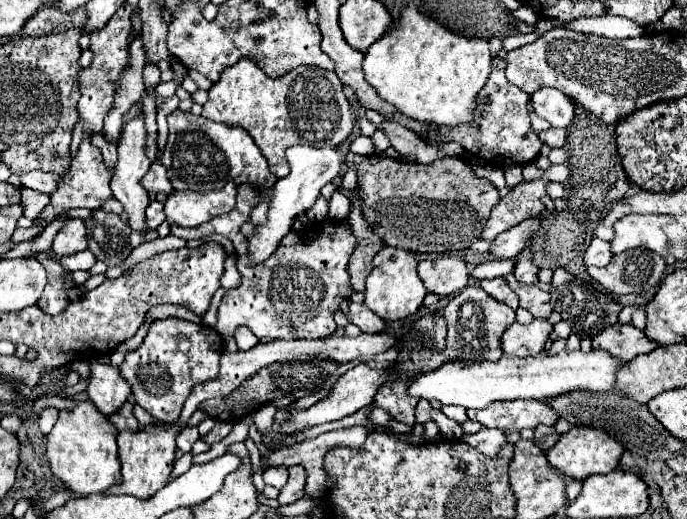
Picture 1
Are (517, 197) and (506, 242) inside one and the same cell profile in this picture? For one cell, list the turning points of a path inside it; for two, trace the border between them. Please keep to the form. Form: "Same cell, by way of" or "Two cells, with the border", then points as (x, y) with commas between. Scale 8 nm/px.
Two cells, with the border (492, 242), (499, 233), (503, 233), (503, 231), (507, 231), (507, 229), (519, 225), (519, 223), (527, 219), (538, 218)

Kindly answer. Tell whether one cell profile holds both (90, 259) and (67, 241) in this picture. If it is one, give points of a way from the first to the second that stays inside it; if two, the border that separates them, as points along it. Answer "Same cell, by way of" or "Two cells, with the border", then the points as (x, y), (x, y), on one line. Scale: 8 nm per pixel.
Two cells, with the border (52, 252), (55, 253), (55, 255), (58, 255), (59, 257), (65, 257), (79, 252), (83, 252), (88, 249)

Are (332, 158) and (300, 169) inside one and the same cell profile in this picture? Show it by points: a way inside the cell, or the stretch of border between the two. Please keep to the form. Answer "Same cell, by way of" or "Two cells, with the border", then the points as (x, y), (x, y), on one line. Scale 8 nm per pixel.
Same cell, by way of (315, 161)

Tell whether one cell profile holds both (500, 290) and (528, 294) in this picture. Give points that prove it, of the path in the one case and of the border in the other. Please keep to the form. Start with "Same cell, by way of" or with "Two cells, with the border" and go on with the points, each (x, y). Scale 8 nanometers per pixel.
Two cells, with the border (504, 277), (507, 280), (507, 283), (511, 286), (511, 289), (517, 294), (517, 297), (520, 301), (520, 306)

